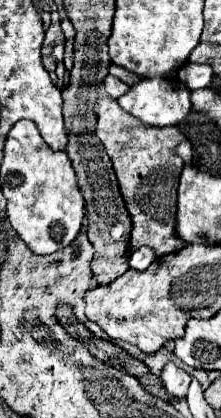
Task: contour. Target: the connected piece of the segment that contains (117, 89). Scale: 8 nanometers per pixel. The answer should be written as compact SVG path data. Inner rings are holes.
M110 74L104 78L104 88L106 88L106 92L108 92L112 98L120 98L122 94L126 94L126 92L130 90L128 84L124 84L122 80L118 80L118 78L110 76Z

